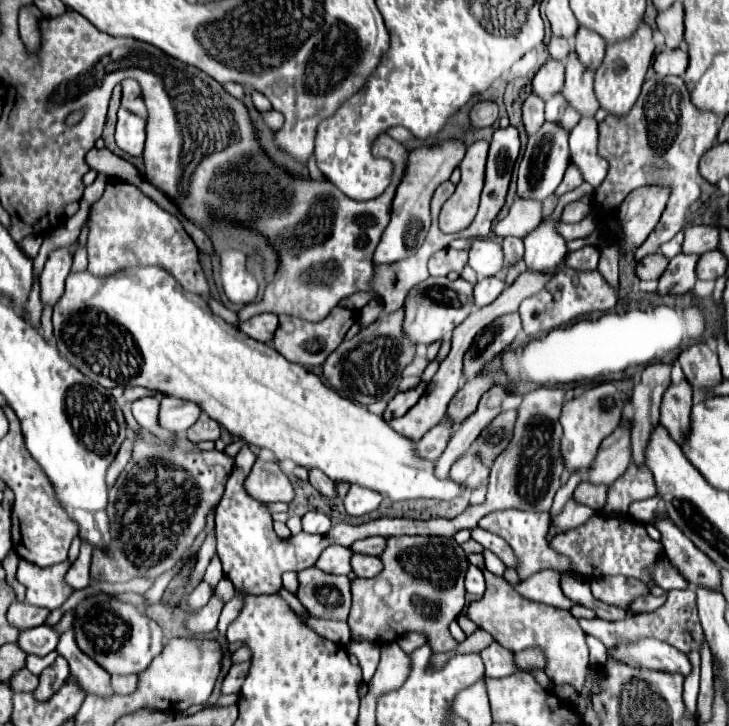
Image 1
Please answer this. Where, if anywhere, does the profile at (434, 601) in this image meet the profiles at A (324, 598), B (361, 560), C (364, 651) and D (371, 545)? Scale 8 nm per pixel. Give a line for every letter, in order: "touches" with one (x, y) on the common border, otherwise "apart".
A: touches (351, 600)
B: touches (378, 574)
C: touches (366, 640)
D: touches (384, 548)

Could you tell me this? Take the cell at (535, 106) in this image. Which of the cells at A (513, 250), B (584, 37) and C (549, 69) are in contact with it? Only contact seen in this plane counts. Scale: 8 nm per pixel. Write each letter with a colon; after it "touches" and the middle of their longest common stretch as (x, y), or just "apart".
A: apart
B: apart
C: touches (538, 96)

